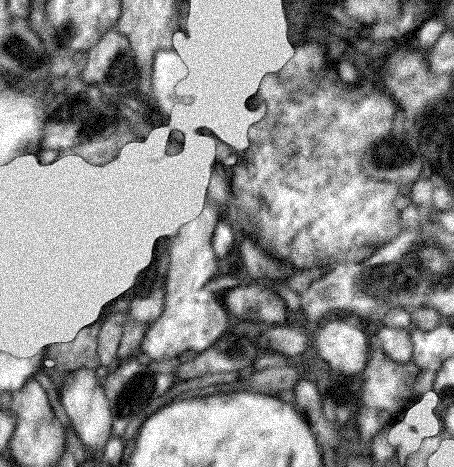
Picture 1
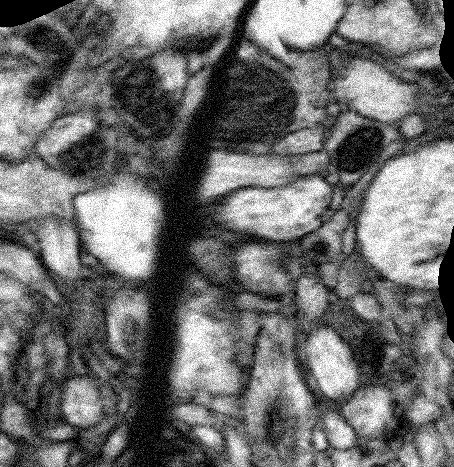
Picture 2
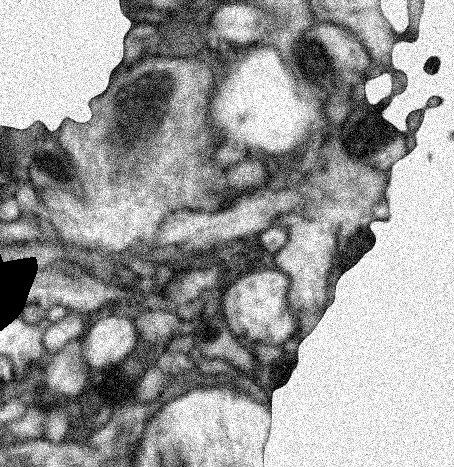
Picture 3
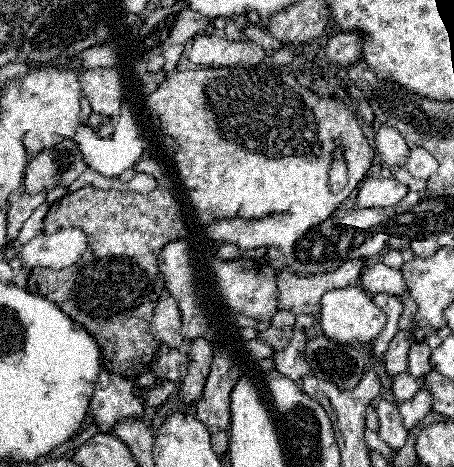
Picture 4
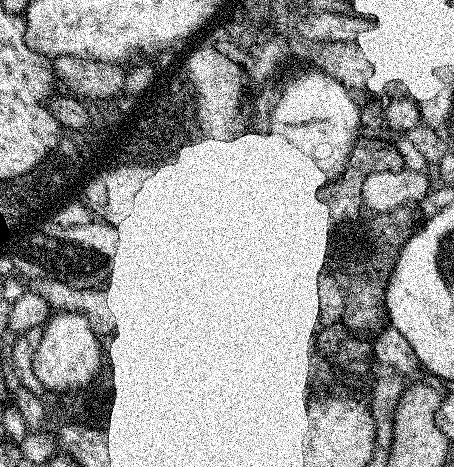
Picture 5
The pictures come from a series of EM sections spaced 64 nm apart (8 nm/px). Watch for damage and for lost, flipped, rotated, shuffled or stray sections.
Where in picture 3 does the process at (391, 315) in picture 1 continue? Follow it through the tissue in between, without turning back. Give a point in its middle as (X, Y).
(57, 313)

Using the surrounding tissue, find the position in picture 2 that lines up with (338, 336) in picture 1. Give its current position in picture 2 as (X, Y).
(320, 357)

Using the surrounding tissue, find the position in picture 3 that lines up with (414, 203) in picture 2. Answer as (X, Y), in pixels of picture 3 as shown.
(229, 448)

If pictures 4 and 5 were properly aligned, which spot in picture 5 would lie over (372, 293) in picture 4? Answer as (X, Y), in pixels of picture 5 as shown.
(40, 326)

